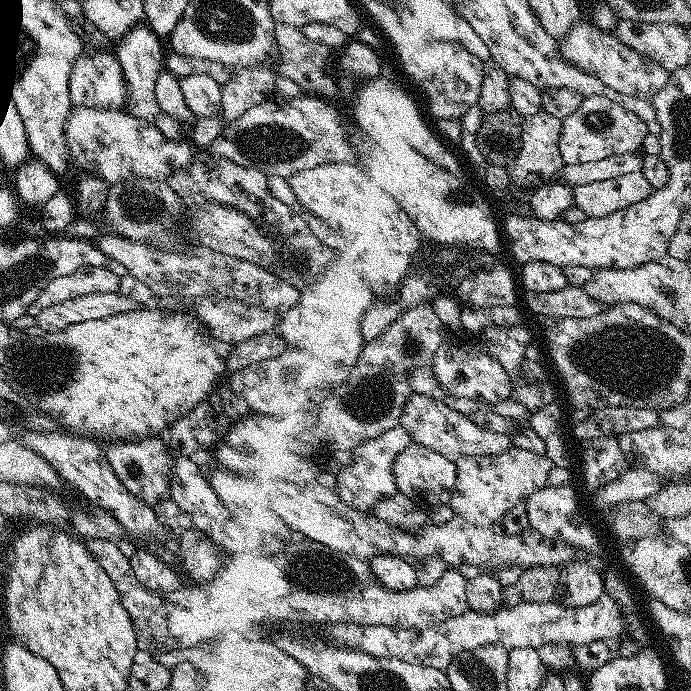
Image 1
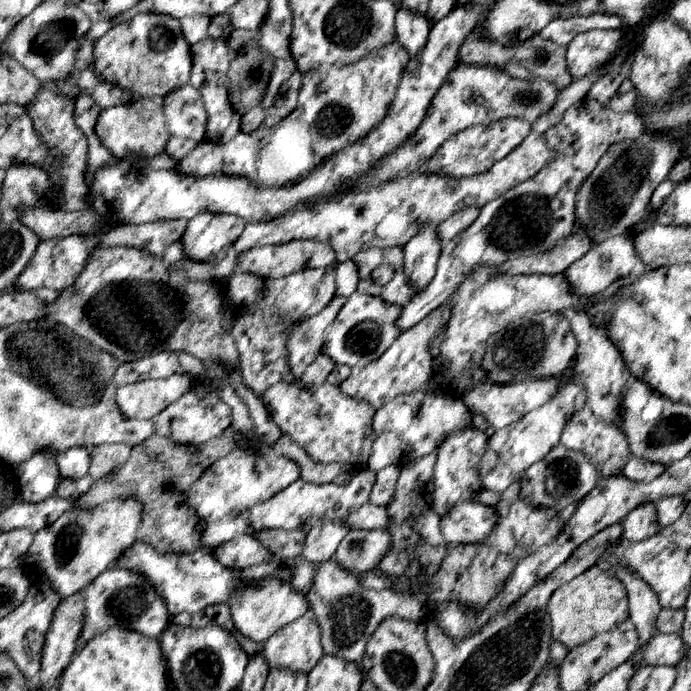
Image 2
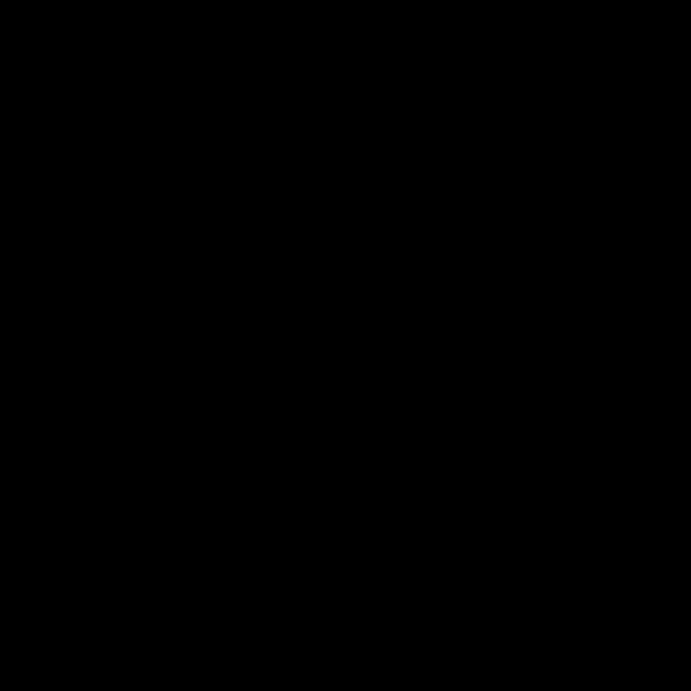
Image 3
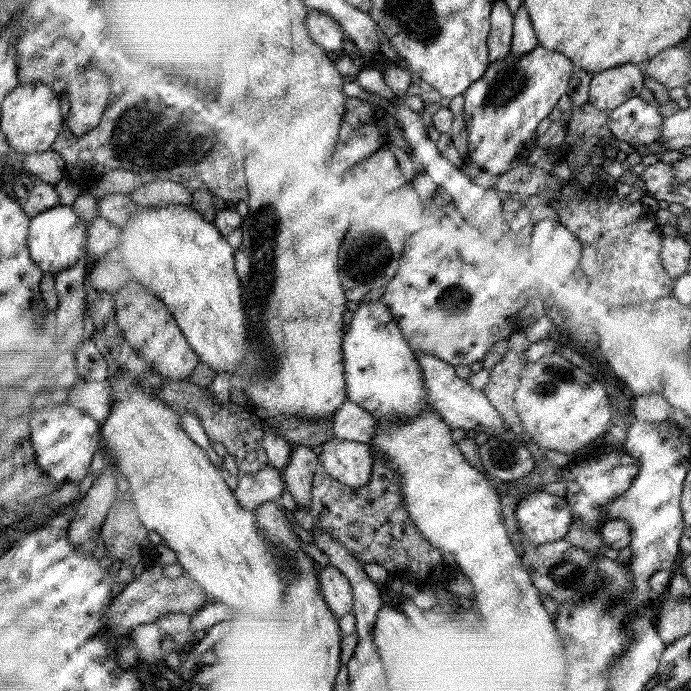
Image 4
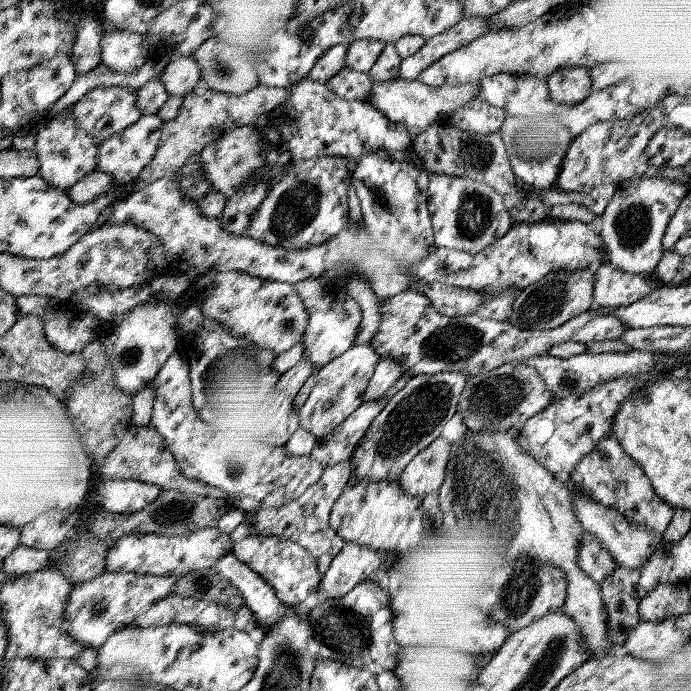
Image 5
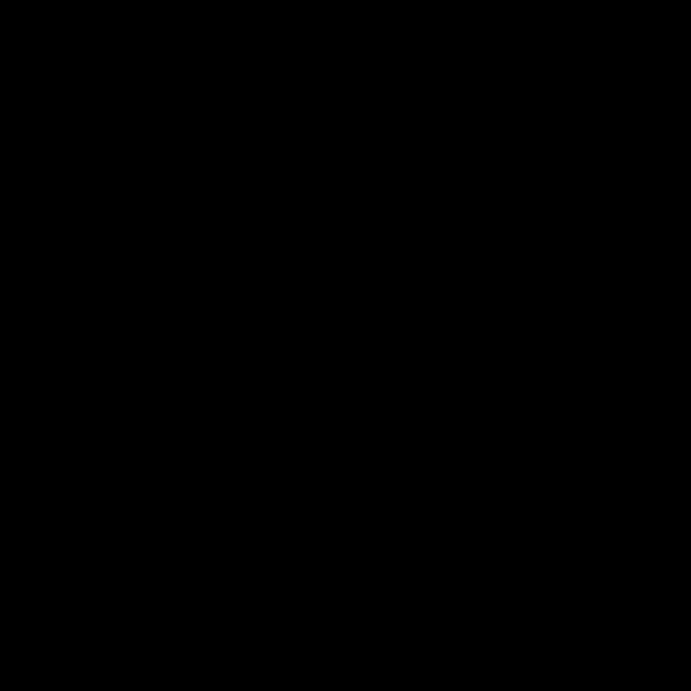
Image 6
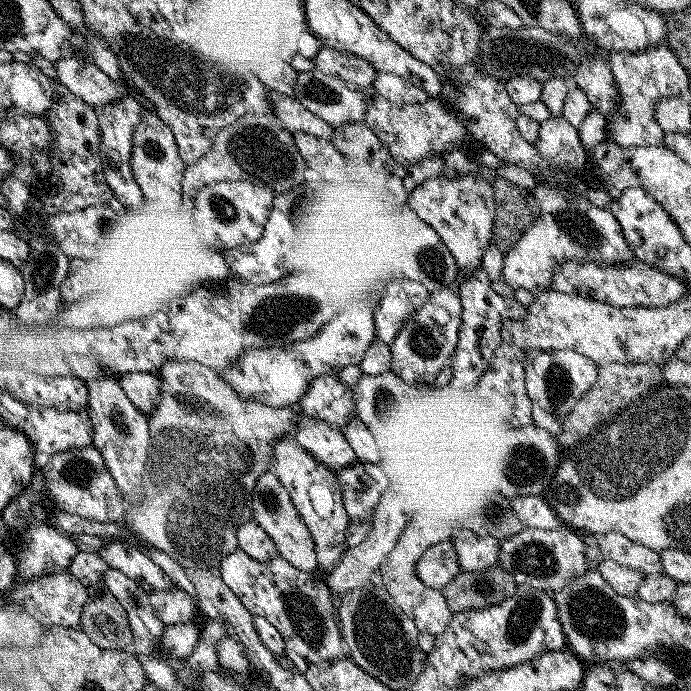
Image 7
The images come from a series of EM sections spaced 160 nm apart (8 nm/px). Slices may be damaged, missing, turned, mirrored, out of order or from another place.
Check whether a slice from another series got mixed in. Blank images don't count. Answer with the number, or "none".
4

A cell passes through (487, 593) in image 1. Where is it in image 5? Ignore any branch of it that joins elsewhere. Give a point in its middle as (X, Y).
(360, 633)

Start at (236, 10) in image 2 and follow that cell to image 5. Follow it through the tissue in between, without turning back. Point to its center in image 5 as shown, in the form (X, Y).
(182, 74)

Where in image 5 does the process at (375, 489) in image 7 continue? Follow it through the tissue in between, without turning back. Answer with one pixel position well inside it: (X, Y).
(307, 519)

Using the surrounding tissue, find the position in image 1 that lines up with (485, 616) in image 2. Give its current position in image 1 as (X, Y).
(358, 677)

